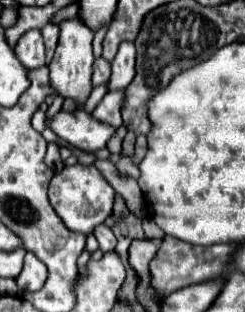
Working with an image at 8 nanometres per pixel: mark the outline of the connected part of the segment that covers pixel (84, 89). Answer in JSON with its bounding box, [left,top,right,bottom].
[49,19,93,107]

